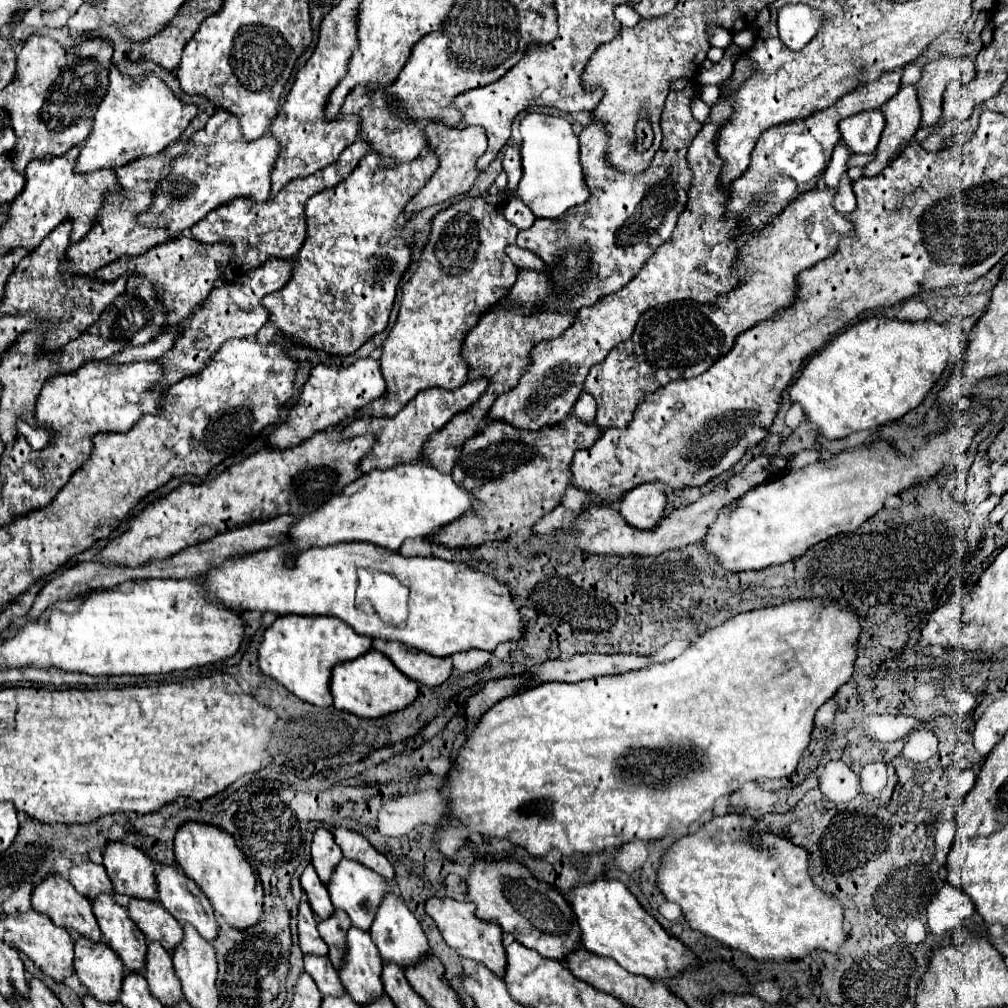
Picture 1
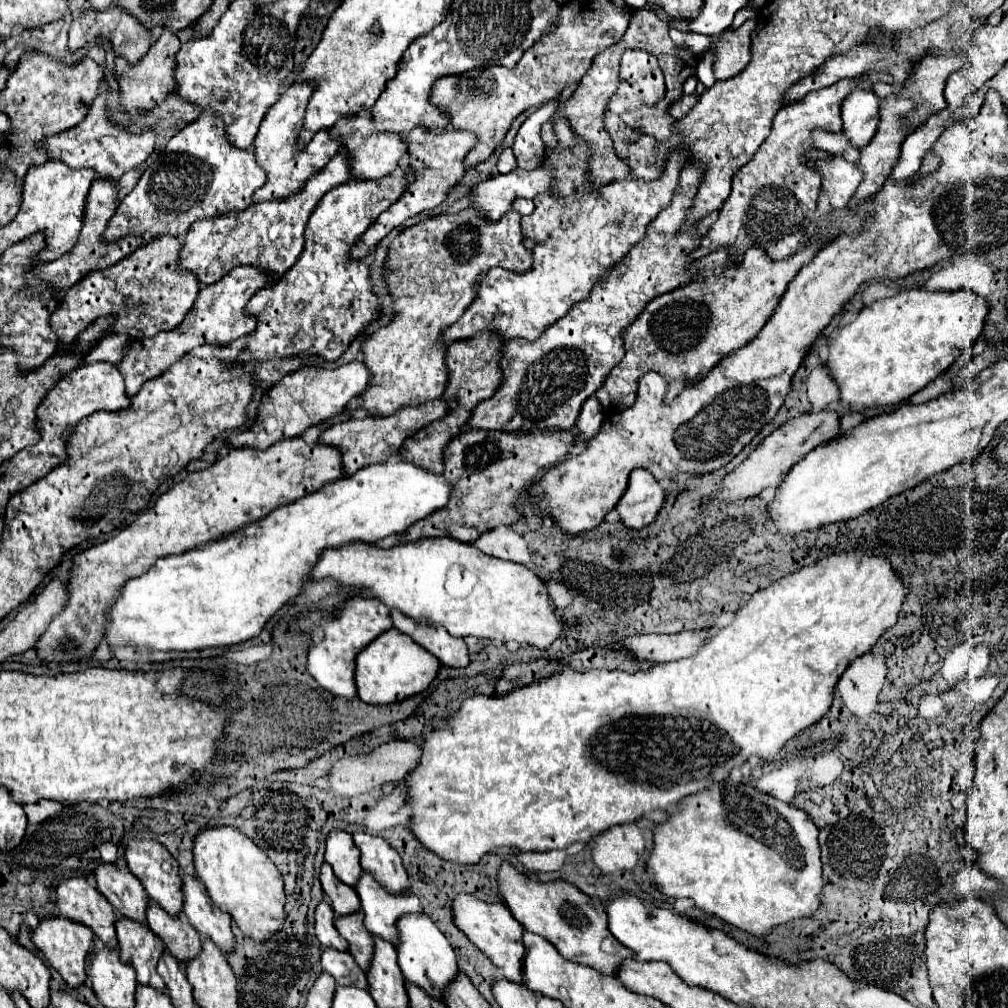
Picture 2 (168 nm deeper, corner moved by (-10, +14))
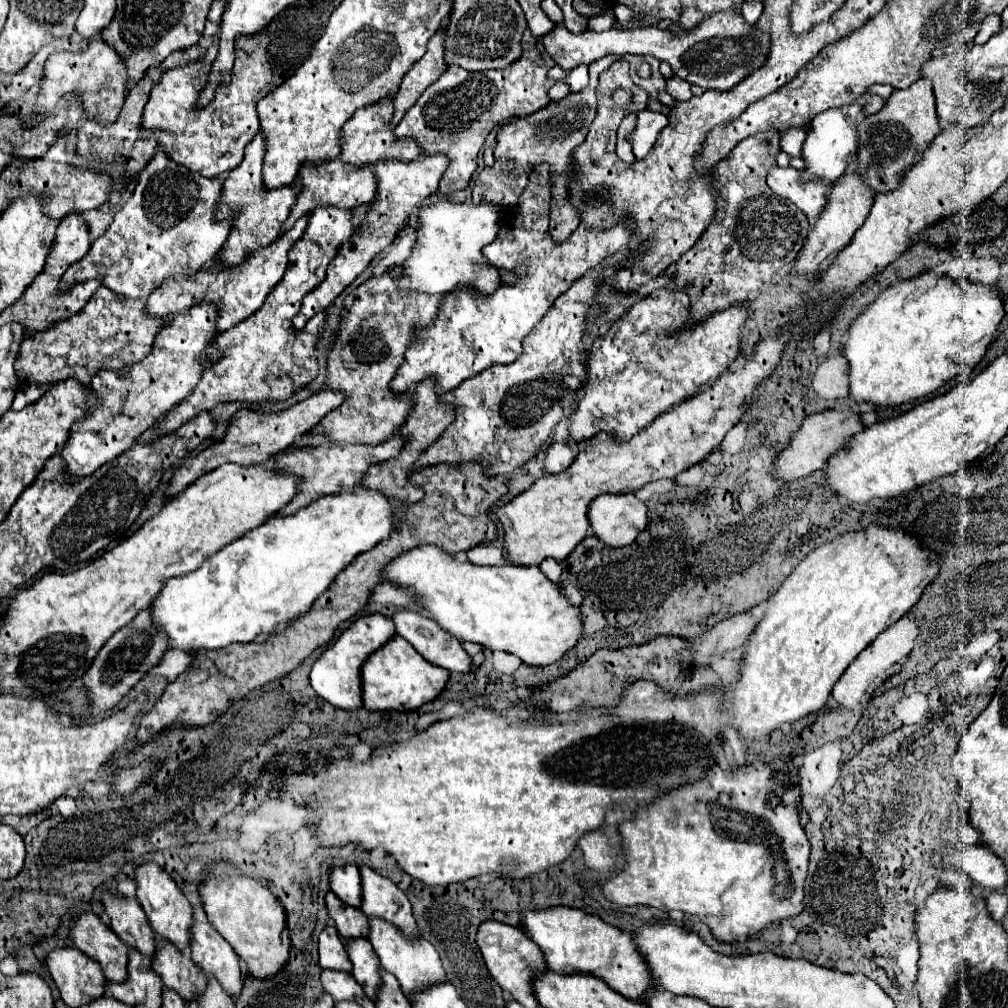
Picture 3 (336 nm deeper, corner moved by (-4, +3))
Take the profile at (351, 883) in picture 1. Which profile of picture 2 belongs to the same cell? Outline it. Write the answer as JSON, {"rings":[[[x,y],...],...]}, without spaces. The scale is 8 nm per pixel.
{"rings":[[[368,872],[362,874],[360,882],[356,884],[356,892],[362,900],[362,910],[366,914],[364,924],[368,932],[384,938],[392,946],[398,946],[396,920],[402,918],[402,914],[422,912],[418,896],[410,892],[392,896],[380,884],[376,884]]]}

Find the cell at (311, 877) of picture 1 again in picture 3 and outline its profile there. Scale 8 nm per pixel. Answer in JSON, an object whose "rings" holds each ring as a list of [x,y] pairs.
{"rings":[[[332,891],[326,893],[326,907],[328,915],[336,923],[340,937],[352,939],[352,937],[364,937],[364,933],[368,933],[368,921],[364,921],[366,915],[362,913],[362,909],[346,905]]]}

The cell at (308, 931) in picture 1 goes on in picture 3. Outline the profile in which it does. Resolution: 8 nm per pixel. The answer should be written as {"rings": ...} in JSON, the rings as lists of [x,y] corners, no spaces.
{"rings":[[[326,925],[324,931],[320,933],[318,953],[320,953],[320,967],[322,969],[336,969],[336,971],[346,971],[346,973],[352,971],[352,963],[344,951],[338,931],[332,925]]]}

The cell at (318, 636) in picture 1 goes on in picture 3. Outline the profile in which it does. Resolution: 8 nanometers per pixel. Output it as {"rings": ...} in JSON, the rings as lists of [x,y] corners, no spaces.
{"rings":[[[374,613],[374,615],[362,615],[356,619],[312,665],[310,671],[310,683],[312,689],[330,705],[338,709],[360,709],[362,707],[362,685],[360,685],[360,667],[368,659],[370,653],[380,649],[386,641],[390,641],[396,635],[396,629],[392,629],[392,621],[388,617]]]}

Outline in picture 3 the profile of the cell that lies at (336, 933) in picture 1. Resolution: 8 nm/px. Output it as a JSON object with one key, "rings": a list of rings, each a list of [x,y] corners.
{"rings":[[[346,939],[346,953],[352,961],[352,975],[362,985],[364,993],[374,1001],[376,991],[380,987],[380,975],[376,961],[376,953],[372,953],[372,945],[368,945],[368,939]]]}

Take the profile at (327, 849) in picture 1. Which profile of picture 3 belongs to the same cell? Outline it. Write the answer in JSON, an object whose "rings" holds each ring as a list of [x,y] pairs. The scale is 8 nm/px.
{"rings":[[[334,865],[330,869],[330,889],[348,905],[360,907],[362,889],[360,889],[360,873],[356,865]]]}

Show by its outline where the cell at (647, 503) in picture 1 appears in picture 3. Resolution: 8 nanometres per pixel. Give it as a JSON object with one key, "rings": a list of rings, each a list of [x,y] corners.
{"rings":[[[604,493],[592,501],[588,519],[600,541],[626,547],[648,527],[648,507],[634,493]]]}

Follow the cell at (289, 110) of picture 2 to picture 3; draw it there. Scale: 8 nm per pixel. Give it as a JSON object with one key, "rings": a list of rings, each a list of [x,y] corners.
{"rings":[[[260,131],[246,147],[244,161],[236,169],[232,169],[230,175],[226,177],[224,205],[220,205],[218,213],[220,213],[220,217],[228,217],[228,215],[232,215],[232,209],[236,209],[236,205],[240,205],[240,213],[236,215],[236,221],[232,225],[232,233],[228,235],[226,247],[220,251],[220,257],[224,257],[224,265],[236,265],[236,263],[244,261],[244,253],[252,253],[252,249],[258,249],[260,245],[268,245],[274,237],[278,237],[282,231],[282,225],[286,223],[286,219],[290,215],[292,205],[296,203],[296,199],[300,195],[302,187],[298,183],[284,185],[278,189],[268,189],[264,185],[264,179],[262,179],[264,155],[266,155],[266,139],[264,139],[264,133]]]}

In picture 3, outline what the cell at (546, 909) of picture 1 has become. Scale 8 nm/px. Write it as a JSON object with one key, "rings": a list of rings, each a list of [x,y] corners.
{"rings":[[[548,907],[548,909],[526,909],[520,915],[520,927],[530,933],[528,937],[542,949],[546,965],[554,973],[588,973],[604,983],[610,989],[624,995],[626,999],[640,1001],[648,987],[652,987],[650,973],[644,965],[644,959],[638,955],[632,935],[622,933],[620,929],[604,923],[596,915],[588,915],[574,907]]]}

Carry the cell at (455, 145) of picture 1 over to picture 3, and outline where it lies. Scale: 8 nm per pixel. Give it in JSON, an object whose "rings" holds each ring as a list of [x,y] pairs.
{"rings":[[[436,153],[430,157],[424,155],[424,157],[420,157],[416,161],[408,161],[408,163],[400,161],[400,159],[384,159],[384,161],[376,163],[374,173],[378,179],[378,195],[380,197],[376,199],[374,209],[362,221],[360,233],[356,233],[356,237],[346,241],[346,245],[340,247],[340,253],[336,255],[332,265],[328,265],[326,279],[312,293],[308,293],[308,297],[304,297],[302,309],[292,321],[296,325],[296,329],[304,329],[306,321],[314,313],[324,311],[370,265],[370,261],[394,241],[398,231],[408,225],[408,215],[412,213],[412,209],[420,201],[424,201],[428,195],[438,191],[440,179],[446,169],[448,169],[448,157],[444,153]]]}

